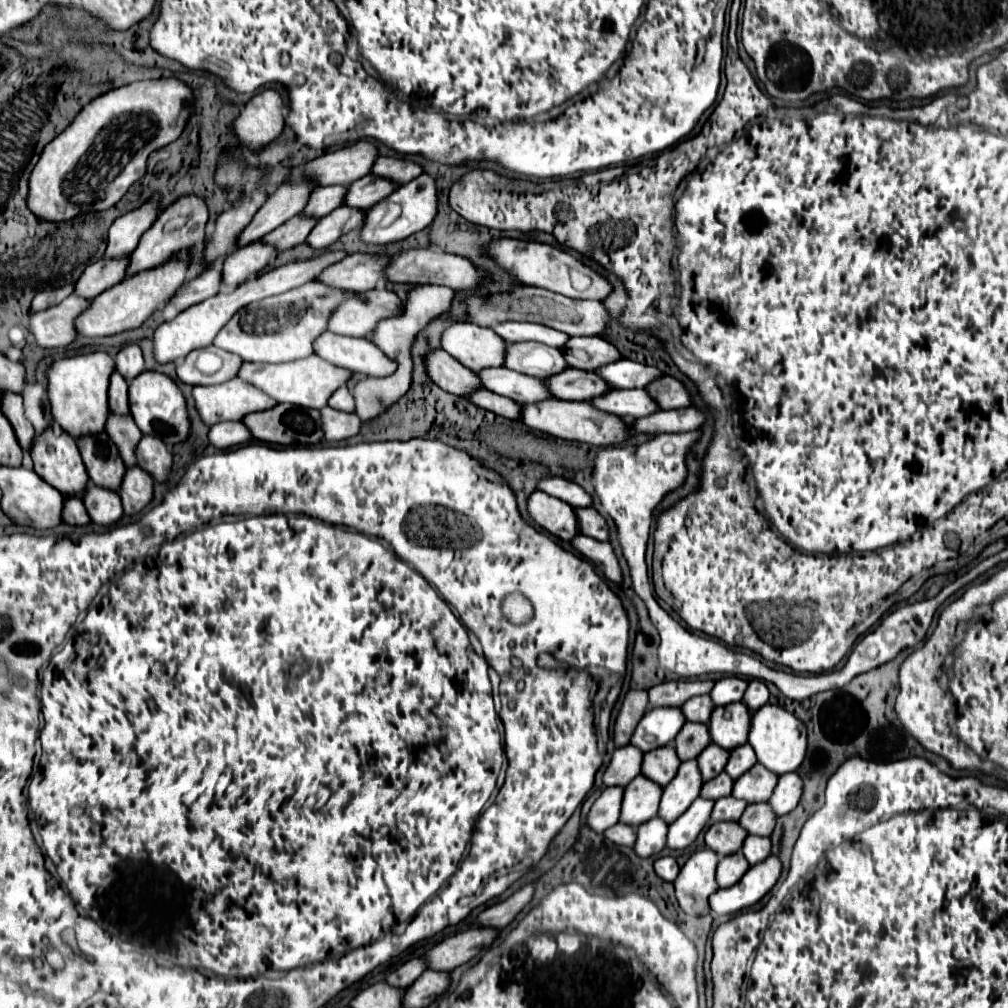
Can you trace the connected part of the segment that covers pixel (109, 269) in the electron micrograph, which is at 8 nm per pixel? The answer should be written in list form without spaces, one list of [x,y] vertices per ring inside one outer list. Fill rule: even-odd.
[[[128,257],[124,259],[100,259],[86,267],[82,277],[76,283],[74,293],[82,299],[94,299],[108,287],[120,283],[120,275],[124,275],[124,263],[128,263]]]

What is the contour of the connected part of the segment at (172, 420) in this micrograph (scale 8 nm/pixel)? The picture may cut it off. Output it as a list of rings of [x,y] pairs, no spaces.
[[[142,371],[128,385],[128,403],[130,403],[130,413],[140,431],[150,435],[160,435],[160,439],[164,439],[168,447],[184,441],[190,435],[186,401],[170,377],[156,371]]]

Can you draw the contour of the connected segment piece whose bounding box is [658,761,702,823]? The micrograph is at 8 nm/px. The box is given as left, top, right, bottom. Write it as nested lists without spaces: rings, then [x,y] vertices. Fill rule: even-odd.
[[[696,761],[682,763],[676,777],[664,787],[658,817],[664,819],[666,823],[678,819],[688,809],[688,805],[692,805],[692,801],[700,795],[700,787],[702,779]]]

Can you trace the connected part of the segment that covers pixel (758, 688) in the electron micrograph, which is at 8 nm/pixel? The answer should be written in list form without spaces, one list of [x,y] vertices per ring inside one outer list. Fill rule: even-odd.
[[[752,679],[750,683],[748,683],[748,689],[744,691],[744,697],[742,697],[742,703],[750,709],[750,711],[756,711],[756,709],[760,709],[762,705],[766,705],[768,703],[768,687],[762,683],[762,681],[758,681],[758,679]]]

